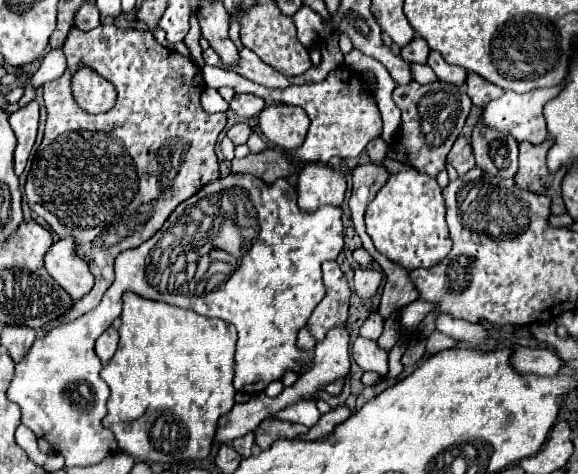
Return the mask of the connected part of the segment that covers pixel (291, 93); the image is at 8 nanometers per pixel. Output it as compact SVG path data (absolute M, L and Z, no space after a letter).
M203 67L203 79L207 87L233 87L235 93L253 93L263 99L273 99L273 101L285 101L289 105L299 105L307 111L311 119L311 127L307 133L305 143L293 151L293 161L295 163L309 163L309 161L323 161L327 163L331 157L357 157L365 145L381 135L381 115L377 109L377 103L363 93L363 81L361 75L355 73L349 67L339 67L329 73L329 77L323 83L313 83L313 85L291 85L287 89L269 89L263 85L257 85L235 71L225 71L219 67Z

